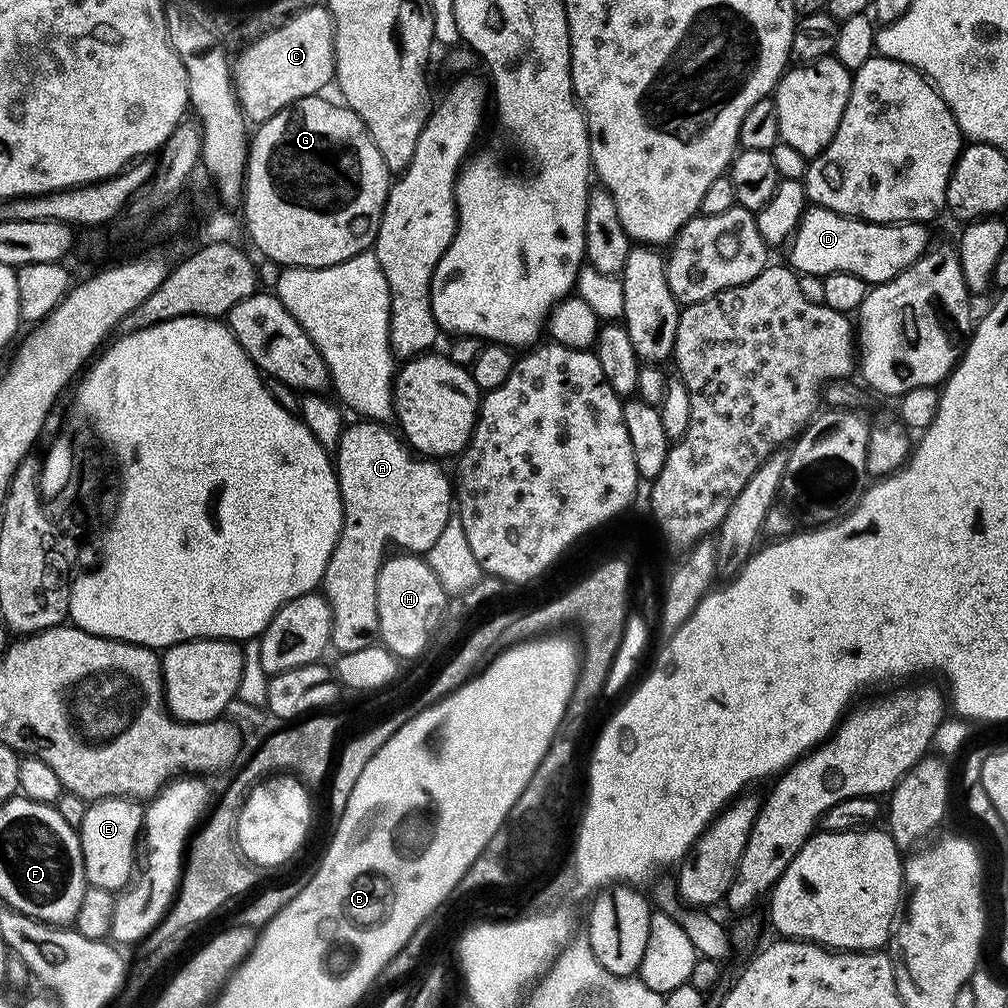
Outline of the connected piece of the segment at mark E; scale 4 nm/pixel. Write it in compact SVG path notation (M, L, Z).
M111 796L108 800L89 803L80 827L80 845L84 859L84 873L93 889L116 894L128 887L134 876L132 863L144 827L145 805L136 798Z

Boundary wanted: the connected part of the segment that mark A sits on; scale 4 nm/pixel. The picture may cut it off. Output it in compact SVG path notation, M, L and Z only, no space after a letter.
M366 419L356 423L360 424L349 423L345 427L334 449L334 467L344 507L344 521L322 581L322 595L328 599L332 611L331 647L336 648L337 653L362 650L377 643L380 627L376 583L380 565L384 563L389 551L388 543L392 536L400 532L400 520L404 520L405 526L416 532L428 532L426 540L431 545L442 538L442 530L446 530L449 520L454 516L454 484L449 473L447 476L436 465L439 463L435 459L421 458L410 450L409 445L395 431L392 433L383 423Z

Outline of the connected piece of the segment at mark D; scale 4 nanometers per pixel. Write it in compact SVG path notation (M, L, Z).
M809 207L787 245L787 263L797 273L821 278L845 272L862 278L869 286L884 284L906 270L928 251L930 240L923 223L871 224L855 216L843 216L829 208Z

